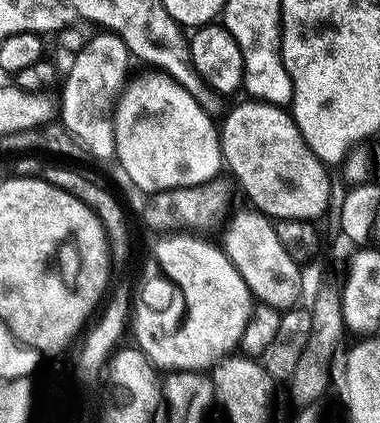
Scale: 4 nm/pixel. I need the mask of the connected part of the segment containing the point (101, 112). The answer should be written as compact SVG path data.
M101 30L93 35L91 40L87 42L81 50L72 57L73 65L69 68L69 73L64 73L61 88L61 100L59 96L59 120L64 124L67 131L81 143L82 149L86 153L89 152L97 160L112 161L115 156L115 134L113 133L113 110L117 97L121 93L121 89L127 82L130 75L129 63L131 57L127 46L123 42L123 38L119 38L117 33L108 30Z

